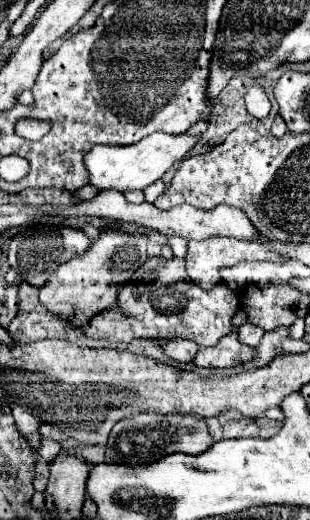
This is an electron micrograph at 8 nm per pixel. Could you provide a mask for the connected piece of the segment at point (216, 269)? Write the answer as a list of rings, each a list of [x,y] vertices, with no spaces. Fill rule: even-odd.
[[[210,238],[202,242],[190,242],[186,254],[186,270],[194,284],[202,286],[204,290],[220,284],[220,268],[234,266],[242,260],[250,262],[288,262],[276,252],[270,252],[266,246],[248,244],[242,240],[228,240],[228,238]]]

